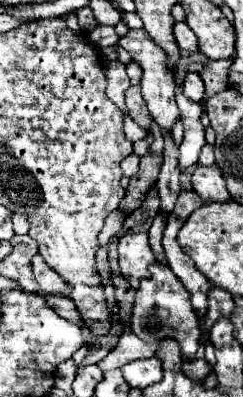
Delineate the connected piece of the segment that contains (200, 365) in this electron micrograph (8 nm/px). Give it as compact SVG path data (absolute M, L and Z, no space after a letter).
M197 358L193 362L183 360L183 372L193 380L203 380L211 372L211 364L205 358Z

